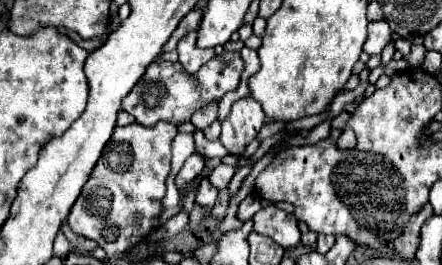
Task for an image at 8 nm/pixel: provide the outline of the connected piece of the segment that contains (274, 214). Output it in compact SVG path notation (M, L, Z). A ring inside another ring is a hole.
M274 204L260 208L254 218L254 232L262 236L270 236L282 248L292 248L300 244L300 230L298 222L284 210L276 208Z

